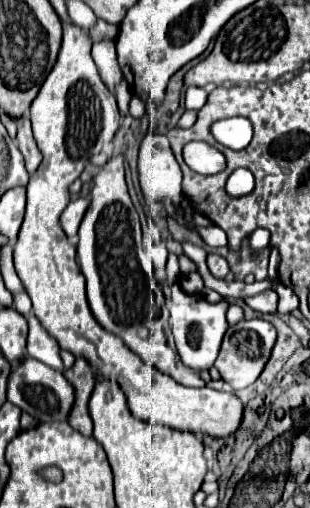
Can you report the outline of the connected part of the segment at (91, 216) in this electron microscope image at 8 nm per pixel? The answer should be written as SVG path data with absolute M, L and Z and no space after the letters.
M112 156L92 178L90 206L78 230L78 260L86 278L86 296L94 318L124 340L124 344L138 354L146 364L172 376L178 384L202 388L204 380L188 366L180 364L176 348L168 340L168 310L164 308L164 294L156 278L146 274L140 266L140 218L130 200L122 156Z

